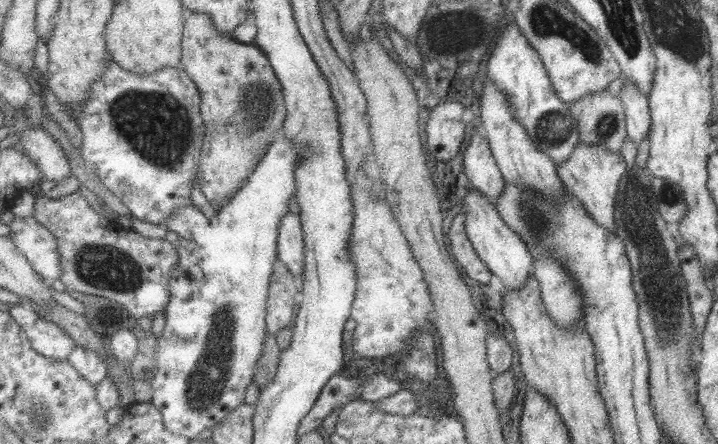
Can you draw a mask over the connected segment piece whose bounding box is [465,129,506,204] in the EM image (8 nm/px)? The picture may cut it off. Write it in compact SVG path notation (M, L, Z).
M474 129L467 150L465 170L470 184L495 204L506 180L493 155L491 144L482 130Z

